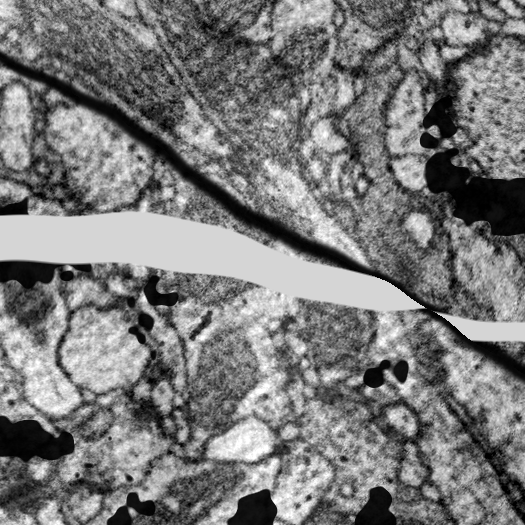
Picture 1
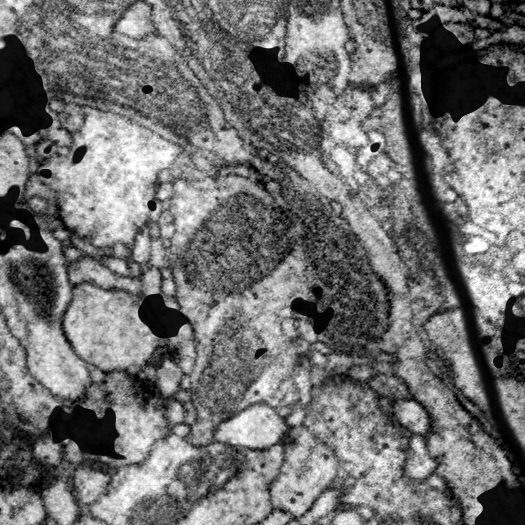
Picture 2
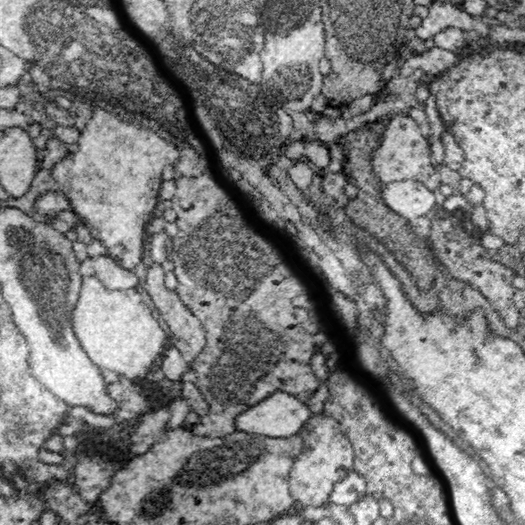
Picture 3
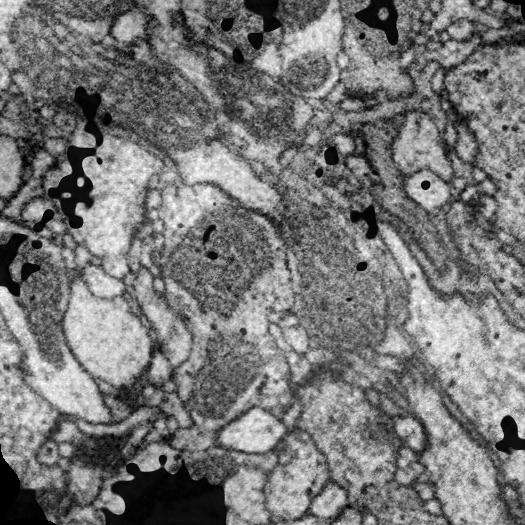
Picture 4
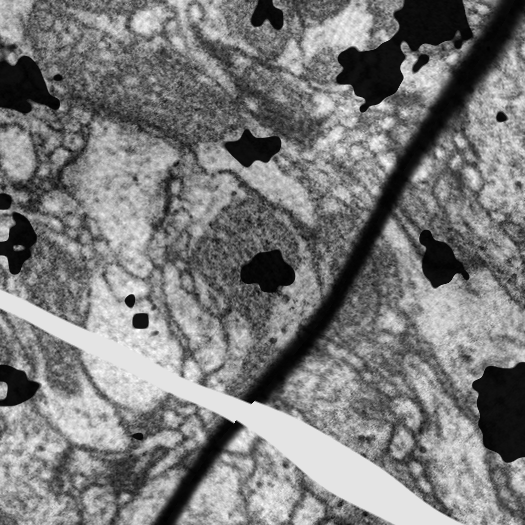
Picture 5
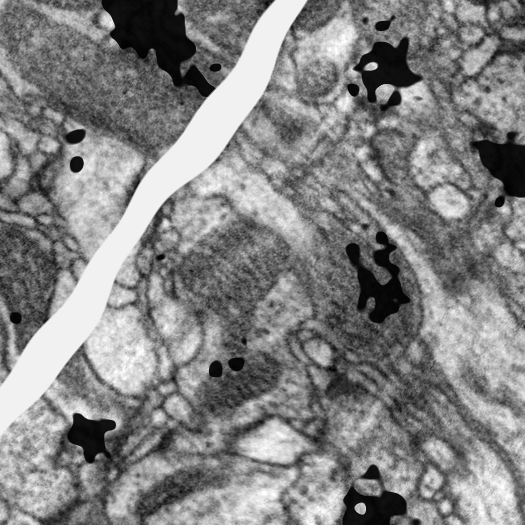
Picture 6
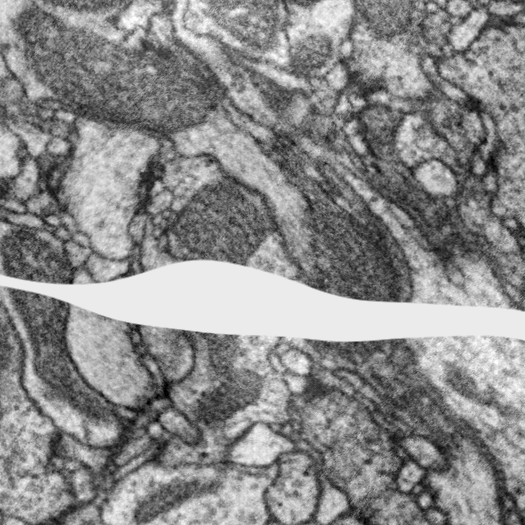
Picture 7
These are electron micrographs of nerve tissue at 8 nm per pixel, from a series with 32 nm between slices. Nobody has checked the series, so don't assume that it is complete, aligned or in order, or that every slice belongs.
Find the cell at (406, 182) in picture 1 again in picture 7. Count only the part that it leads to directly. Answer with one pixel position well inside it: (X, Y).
(436, 178)

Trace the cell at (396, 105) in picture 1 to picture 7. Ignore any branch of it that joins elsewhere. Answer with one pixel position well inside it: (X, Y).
(414, 141)

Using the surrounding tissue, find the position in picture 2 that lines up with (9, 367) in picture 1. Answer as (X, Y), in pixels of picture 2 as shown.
(12, 335)

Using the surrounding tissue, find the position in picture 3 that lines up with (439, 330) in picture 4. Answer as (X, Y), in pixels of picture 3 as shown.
(421, 341)

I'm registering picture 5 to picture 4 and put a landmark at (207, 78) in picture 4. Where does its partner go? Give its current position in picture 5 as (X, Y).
(227, 72)

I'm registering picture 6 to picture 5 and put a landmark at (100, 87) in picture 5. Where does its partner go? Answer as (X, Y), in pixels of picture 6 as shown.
(70, 85)

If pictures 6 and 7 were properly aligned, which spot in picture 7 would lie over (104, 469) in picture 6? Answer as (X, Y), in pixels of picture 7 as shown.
(98, 476)

